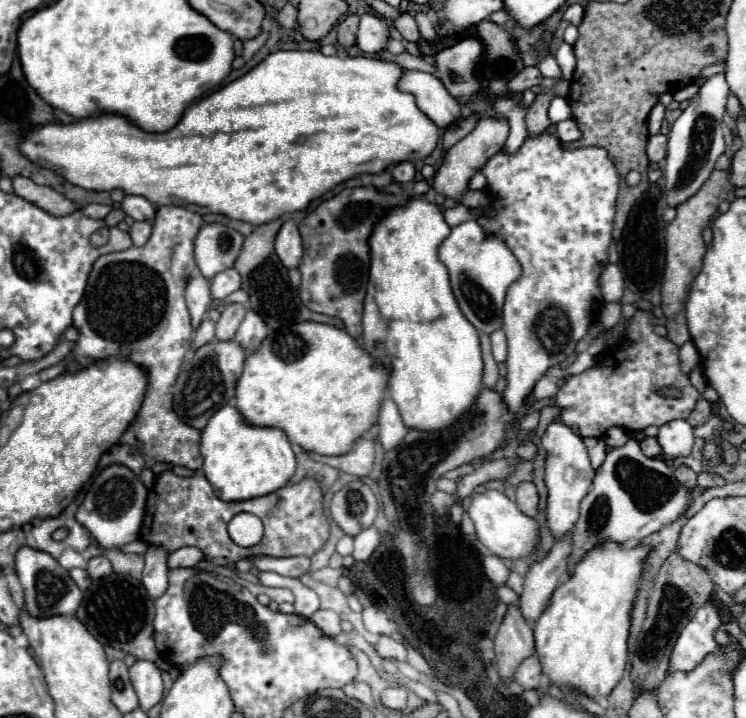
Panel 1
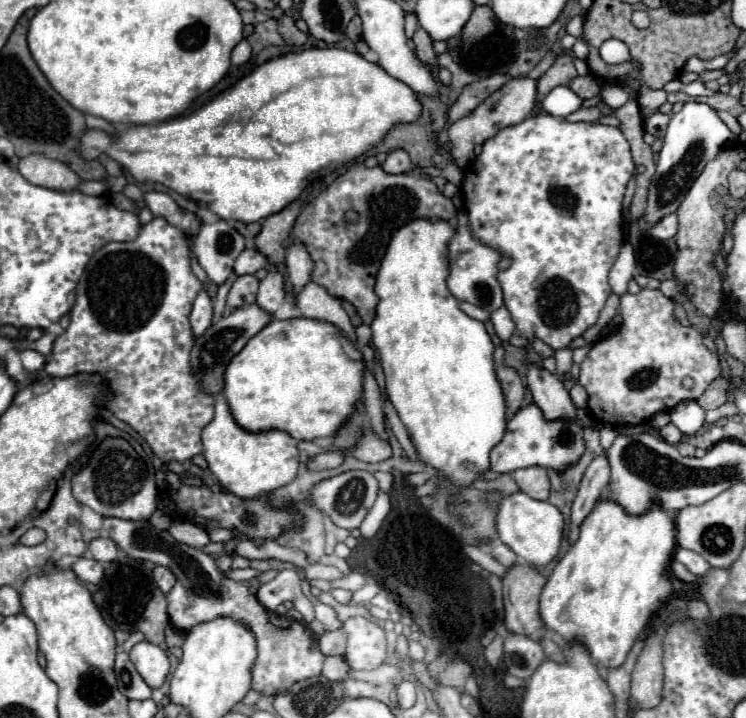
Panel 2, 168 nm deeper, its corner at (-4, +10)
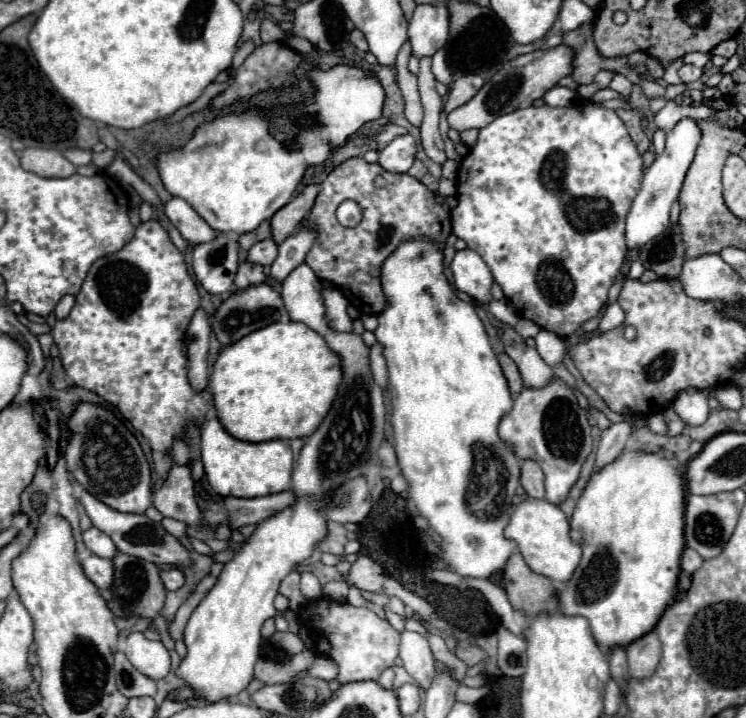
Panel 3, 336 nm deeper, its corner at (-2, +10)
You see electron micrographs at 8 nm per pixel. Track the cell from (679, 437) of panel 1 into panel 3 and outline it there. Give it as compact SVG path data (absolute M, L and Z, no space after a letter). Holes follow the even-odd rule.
M687 388L683 390L675 400L673 400L675 412L681 416L681 420L689 426L699 426L707 420L709 416L709 404L707 404L707 394L697 388Z

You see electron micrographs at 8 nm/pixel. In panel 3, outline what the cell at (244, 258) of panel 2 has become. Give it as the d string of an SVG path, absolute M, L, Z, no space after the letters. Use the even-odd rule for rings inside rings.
M271 238L269 240L261 240L255 246L251 246L249 256L247 256L247 260L257 262L257 264L263 264L263 266L273 264L275 258L277 258L277 244Z

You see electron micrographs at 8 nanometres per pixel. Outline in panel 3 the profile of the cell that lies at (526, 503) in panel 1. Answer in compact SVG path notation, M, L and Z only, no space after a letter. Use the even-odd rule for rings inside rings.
M535 460L521 462L521 486L531 498L545 496L545 476L543 476L541 466Z

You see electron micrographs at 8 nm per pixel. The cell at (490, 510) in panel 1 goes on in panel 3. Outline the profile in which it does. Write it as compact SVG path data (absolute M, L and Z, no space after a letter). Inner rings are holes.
M525 500L517 504L511 522L505 528L505 536L517 542L519 552L523 554L529 568L555 582L567 584L579 566L581 546L569 538L569 522L563 510L555 504L549 504L547 500Z

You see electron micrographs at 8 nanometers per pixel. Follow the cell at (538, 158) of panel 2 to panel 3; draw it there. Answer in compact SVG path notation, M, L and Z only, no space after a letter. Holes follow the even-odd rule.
M581 102L581 104L573 104L573 106L563 106L563 108L553 108L547 104L519 108L519 110L513 110L509 114L495 118L491 124L481 128L475 146L463 158L459 172L457 172L457 206L451 210L453 234L457 238L463 238L467 242L467 246L485 260L495 282L503 288L505 298L519 312L519 316L533 320L537 326L541 326L549 332L555 332L557 336L567 338L583 322L595 318L607 300L607 290L615 282L615 278L621 270L621 264L625 260L625 254L627 254L625 218L627 218L633 198L637 196L637 192L641 188L641 180L643 180L643 156L637 152L635 142L631 140L625 124L621 122L621 118L617 116L615 110L603 108L595 102Z

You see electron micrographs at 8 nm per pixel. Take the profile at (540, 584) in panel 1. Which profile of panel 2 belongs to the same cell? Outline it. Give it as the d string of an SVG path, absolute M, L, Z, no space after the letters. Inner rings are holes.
M603 454L589 464L581 480L581 486L577 490L577 496L571 508L571 532L569 532L571 544L579 538L579 526L593 512L597 498L601 496L603 488L607 488L607 480L609 480L609 468L607 468L607 458Z

